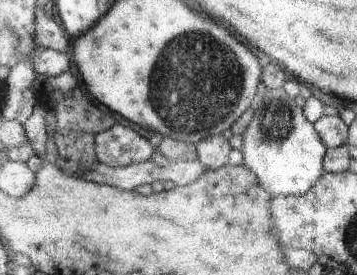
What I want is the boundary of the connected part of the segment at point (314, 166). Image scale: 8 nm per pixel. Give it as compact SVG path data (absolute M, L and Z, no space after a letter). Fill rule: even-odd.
M267 89L263 102L259 109L254 110L254 116L249 127L242 135L243 165L253 170L259 179L260 184L275 199L277 196L303 195L317 183L317 180L324 175L324 156L328 149L323 145L315 127L311 125L303 111L293 103L289 95L285 95L283 89Z

